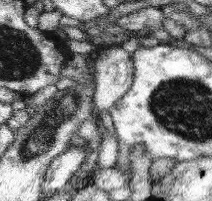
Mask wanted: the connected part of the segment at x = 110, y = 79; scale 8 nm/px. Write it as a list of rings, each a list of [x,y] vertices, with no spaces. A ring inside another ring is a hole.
[[[120,45],[102,46],[92,76],[96,87],[94,107],[96,111],[108,112],[132,87],[135,78],[133,55]]]

